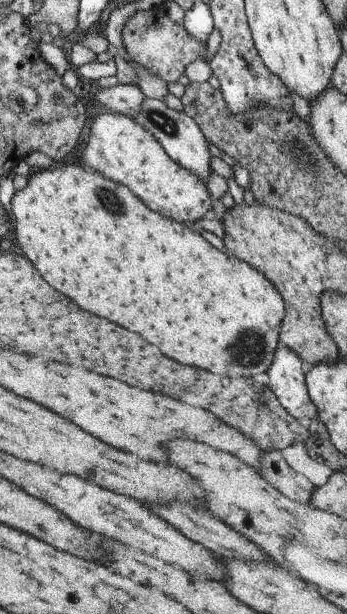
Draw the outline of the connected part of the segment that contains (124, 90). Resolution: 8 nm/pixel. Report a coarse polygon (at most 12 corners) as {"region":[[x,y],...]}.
{"region":[[135,84],[100,88],[94,99],[132,118],[143,99]]}

